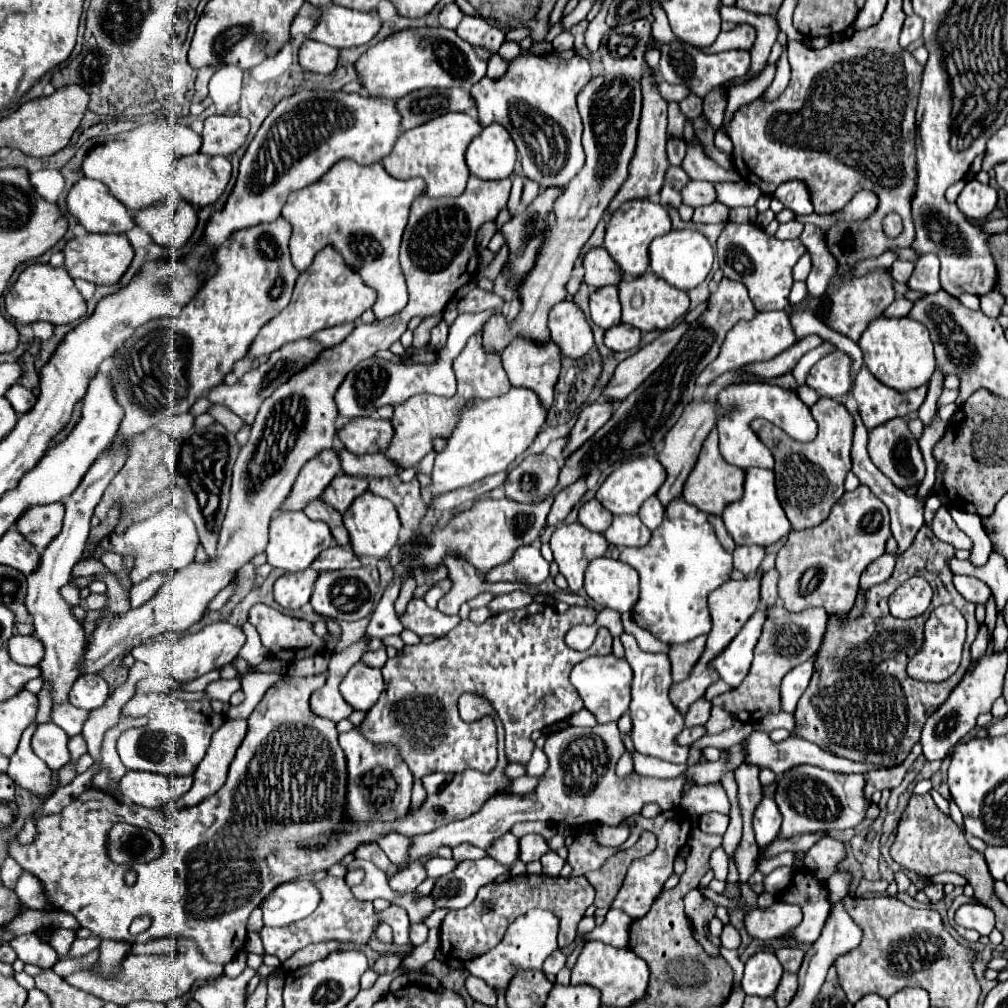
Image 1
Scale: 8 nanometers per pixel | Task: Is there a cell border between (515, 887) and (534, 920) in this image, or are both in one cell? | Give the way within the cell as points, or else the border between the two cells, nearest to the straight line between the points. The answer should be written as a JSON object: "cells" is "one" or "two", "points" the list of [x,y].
{"cells":"two","points":[[489,951],[503,940],[507,929],[513,921],[517,920],[517,917],[538,908],[552,911],[560,919],[558,948]]}

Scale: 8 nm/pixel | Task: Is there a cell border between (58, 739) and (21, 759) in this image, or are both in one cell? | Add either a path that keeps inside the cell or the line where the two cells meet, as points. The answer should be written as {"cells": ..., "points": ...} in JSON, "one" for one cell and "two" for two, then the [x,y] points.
{"cells":"two","points":[[35,730],[31,739],[31,747],[33,748],[35,755],[38,755],[38,758],[41,758],[42,762],[45,762],[46,766],[49,767]]}

